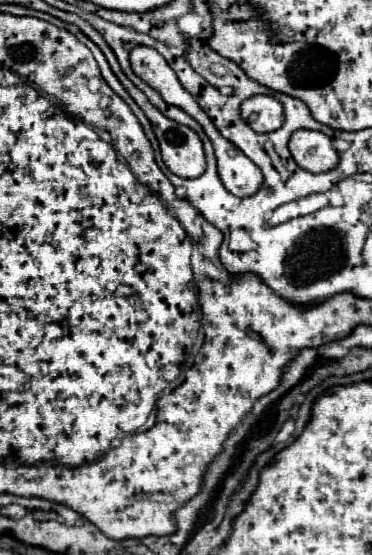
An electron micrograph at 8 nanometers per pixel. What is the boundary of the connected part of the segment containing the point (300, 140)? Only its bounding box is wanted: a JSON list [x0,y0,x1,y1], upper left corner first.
[289,130,339,172]

